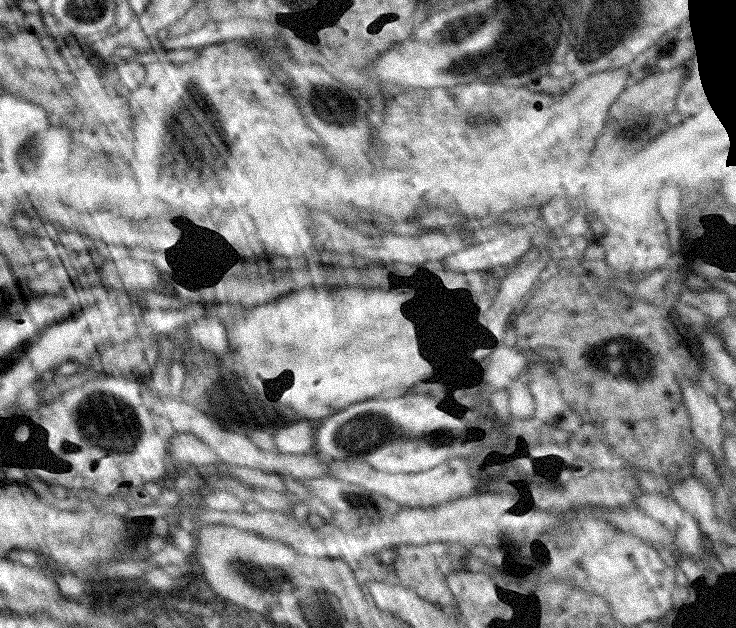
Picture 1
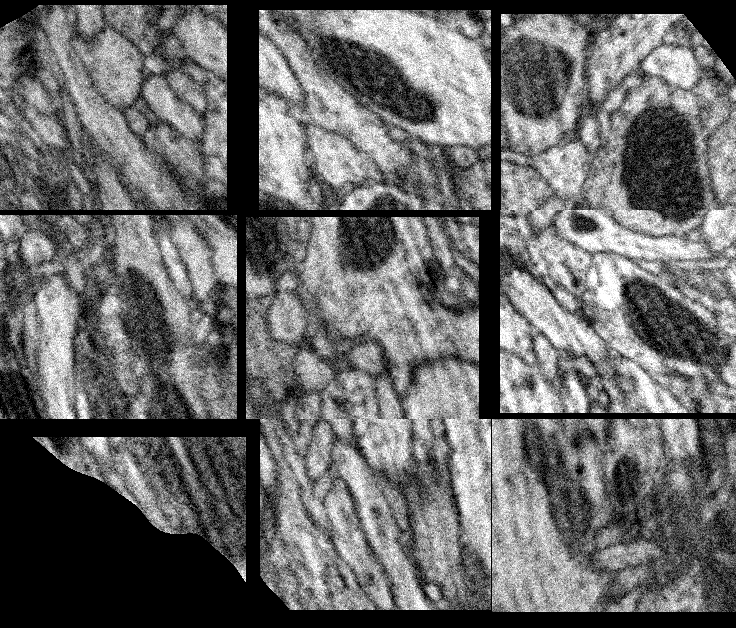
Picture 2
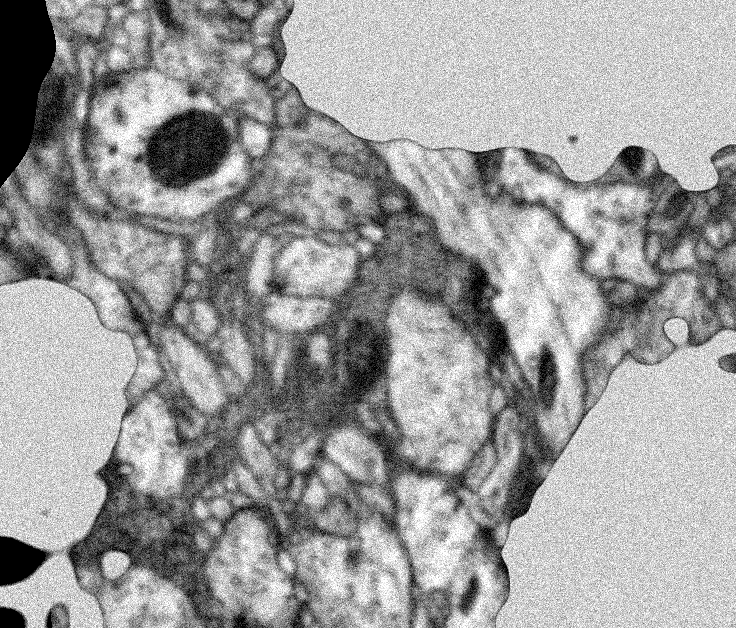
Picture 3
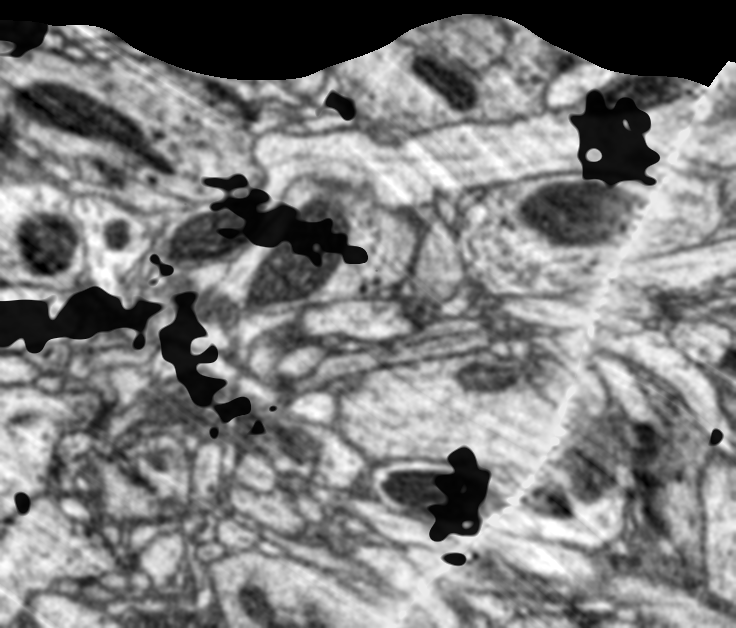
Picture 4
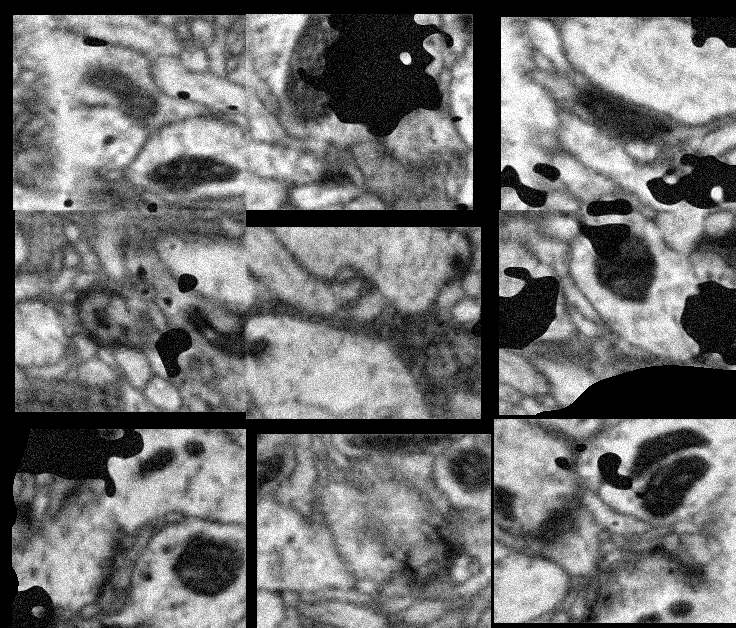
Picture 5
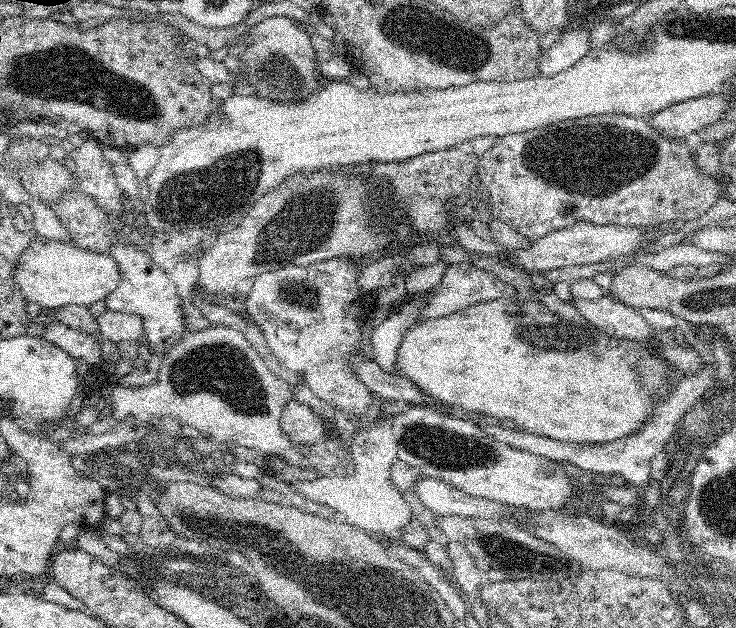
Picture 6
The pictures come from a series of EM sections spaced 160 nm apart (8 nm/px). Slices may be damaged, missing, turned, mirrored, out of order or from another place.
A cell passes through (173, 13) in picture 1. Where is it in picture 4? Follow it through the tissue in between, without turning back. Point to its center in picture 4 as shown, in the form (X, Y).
(310, 80)

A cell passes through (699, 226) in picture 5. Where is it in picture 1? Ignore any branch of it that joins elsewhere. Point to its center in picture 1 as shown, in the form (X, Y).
(610, 489)

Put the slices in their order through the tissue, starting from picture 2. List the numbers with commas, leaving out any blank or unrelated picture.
2, 6, 4, 1, 5, 3

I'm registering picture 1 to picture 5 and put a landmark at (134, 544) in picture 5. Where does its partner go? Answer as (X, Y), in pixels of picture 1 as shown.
(26, 398)

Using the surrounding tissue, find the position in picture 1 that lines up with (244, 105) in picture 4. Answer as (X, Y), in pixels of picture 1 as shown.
(93, 53)

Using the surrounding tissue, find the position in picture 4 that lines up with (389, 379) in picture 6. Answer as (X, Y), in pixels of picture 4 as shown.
(361, 426)

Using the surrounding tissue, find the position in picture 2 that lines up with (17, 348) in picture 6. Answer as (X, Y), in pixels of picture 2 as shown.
(108, 38)

